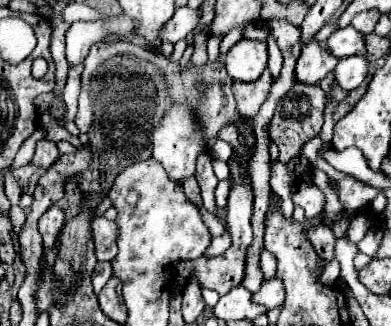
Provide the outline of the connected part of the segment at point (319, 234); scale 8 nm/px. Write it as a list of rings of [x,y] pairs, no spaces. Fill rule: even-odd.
[[[322,223],[318,227],[308,229],[308,239],[312,241],[316,253],[320,253],[320,257],[324,261],[332,261],[334,259],[334,243],[336,243],[336,235],[332,233],[332,227]]]

